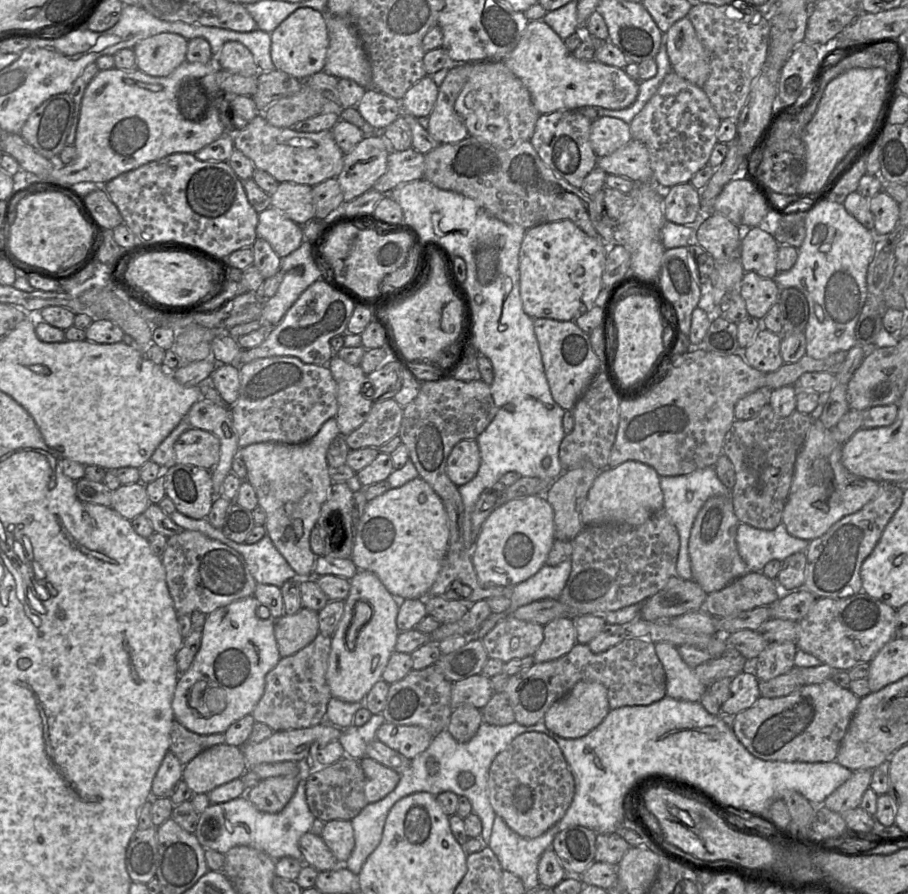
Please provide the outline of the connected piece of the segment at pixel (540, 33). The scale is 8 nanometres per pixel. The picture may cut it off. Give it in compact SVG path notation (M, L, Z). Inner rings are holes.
M543 20L529 21L516 48L500 61L528 89L540 115L584 107L622 110L631 106L638 95L638 82L632 80L622 68L594 59L583 61L575 58L564 41Z

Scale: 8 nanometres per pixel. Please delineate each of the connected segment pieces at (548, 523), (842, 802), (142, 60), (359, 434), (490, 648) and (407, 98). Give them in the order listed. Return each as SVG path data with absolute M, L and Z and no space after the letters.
M544 495L506 501L488 516L474 541L470 555L477 578L483 583L513 587L546 564L554 540L554 512Z
M873 769L853 771L853 775L824 801L829 810L844 813L860 807L865 791L870 788Z
M163 32L141 40L134 46L137 69L150 76L170 75L186 60L188 40Z
M394 398L376 401L364 423L346 437L348 447L380 448L399 434L402 416L403 407Z
M508 616L482 638L489 658L508 662L533 655L543 640L543 625Z
M426 75L405 93L400 101L403 112L414 117L428 117L437 100L439 87Z

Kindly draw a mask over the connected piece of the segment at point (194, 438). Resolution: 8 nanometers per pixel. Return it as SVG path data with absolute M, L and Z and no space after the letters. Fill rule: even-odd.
M190 428L174 445L177 464L188 464L212 471L220 459L220 440L213 433Z

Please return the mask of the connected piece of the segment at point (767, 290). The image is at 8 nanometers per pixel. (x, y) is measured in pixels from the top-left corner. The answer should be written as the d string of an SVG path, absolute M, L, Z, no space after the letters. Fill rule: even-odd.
M745 272L740 287L748 314L759 320L778 302L780 291L774 279L761 277L755 272Z

